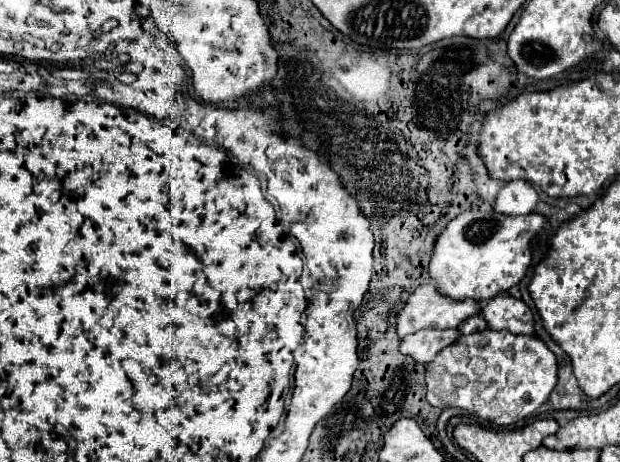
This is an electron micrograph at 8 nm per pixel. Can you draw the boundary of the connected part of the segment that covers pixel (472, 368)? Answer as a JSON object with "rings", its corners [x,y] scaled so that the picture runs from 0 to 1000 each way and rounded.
{"rings":[[[771,716],[745,725],[687,790],[687,864],[706,885],[739,881],[800,920],[829,920],[874,881],[900,829],[900,781],[865,725]]]}

